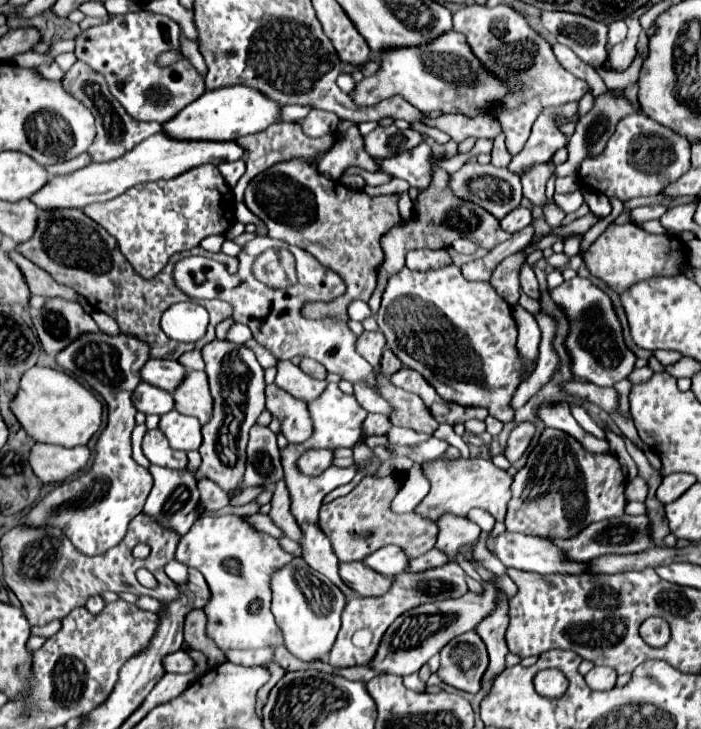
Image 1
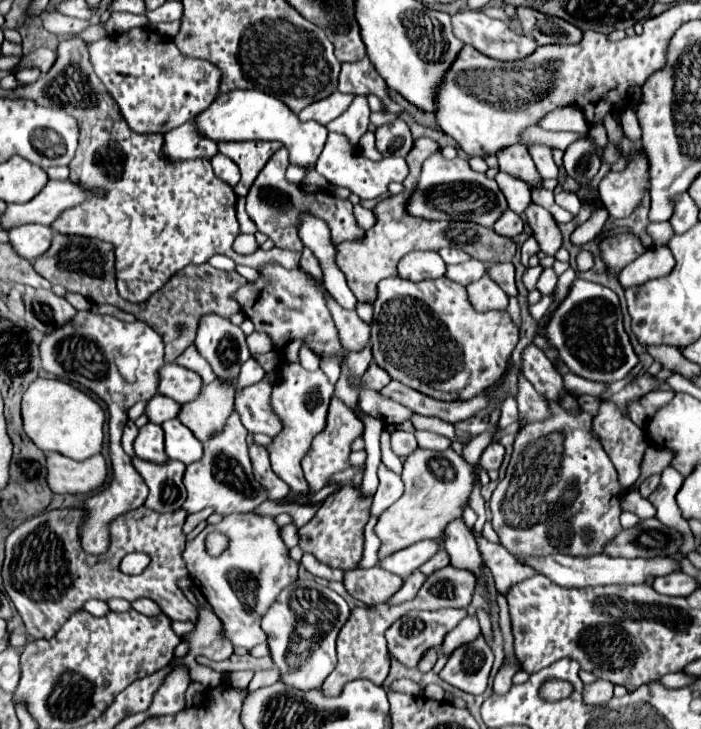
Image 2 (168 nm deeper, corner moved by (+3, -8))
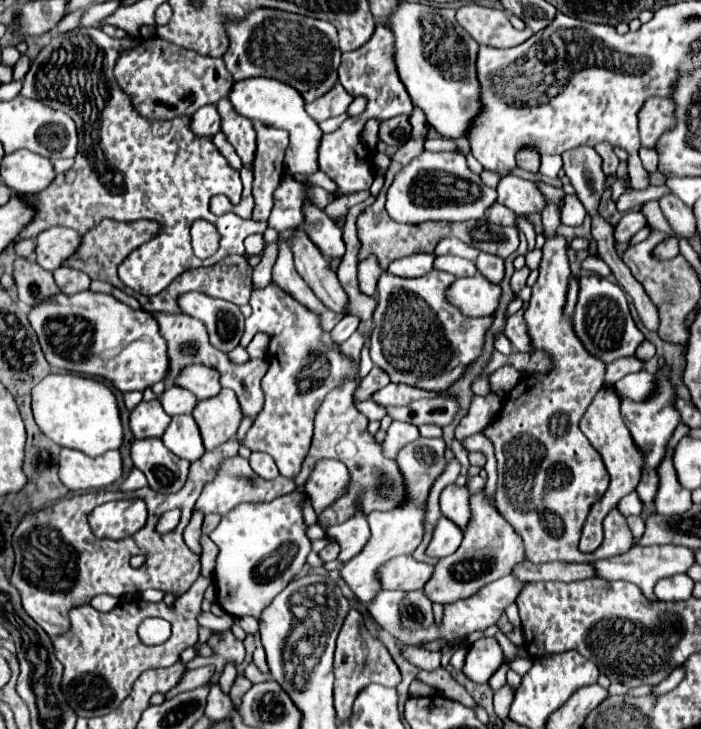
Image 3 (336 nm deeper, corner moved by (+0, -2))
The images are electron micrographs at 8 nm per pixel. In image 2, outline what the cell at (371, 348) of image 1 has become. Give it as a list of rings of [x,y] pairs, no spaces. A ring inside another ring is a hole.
[[[322,288],[328,300],[328,308],[334,320],[334,326],[338,328],[338,338],[346,350],[362,350],[366,342],[370,340],[370,326],[358,318],[354,310],[342,308],[328,292]]]

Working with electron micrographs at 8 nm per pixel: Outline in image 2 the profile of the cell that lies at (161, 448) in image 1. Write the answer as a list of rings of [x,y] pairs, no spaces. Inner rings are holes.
[[[148,422],[138,428],[138,436],[134,440],[134,452],[142,460],[150,462],[164,462],[168,456],[164,452],[164,432],[162,426]]]

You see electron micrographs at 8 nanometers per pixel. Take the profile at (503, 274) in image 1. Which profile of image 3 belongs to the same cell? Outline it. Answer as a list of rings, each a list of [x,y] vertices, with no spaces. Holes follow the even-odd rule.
[[[477,274],[473,278],[457,278],[449,288],[449,302],[461,308],[467,316],[489,316],[501,300],[501,286]]]

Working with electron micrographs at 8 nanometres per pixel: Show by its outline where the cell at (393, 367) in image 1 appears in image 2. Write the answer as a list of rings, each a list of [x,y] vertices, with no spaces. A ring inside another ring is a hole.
[[[372,362],[370,368],[366,370],[366,374],[362,376],[362,386],[380,392],[380,390],[390,382],[390,380],[392,380],[392,378],[388,376],[388,372],[382,370],[382,368],[378,368],[378,366]]]

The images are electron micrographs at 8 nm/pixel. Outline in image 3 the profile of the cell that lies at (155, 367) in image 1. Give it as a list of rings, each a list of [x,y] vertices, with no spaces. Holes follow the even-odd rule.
[[[189,364],[181,370],[181,374],[173,380],[177,386],[185,386],[185,390],[193,392],[199,400],[211,398],[221,390],[217,370],[211,370],[201,364]]]

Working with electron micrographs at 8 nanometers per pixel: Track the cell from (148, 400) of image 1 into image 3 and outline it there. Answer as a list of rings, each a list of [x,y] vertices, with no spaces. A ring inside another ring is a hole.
[[[171,384],[161,396],[159,396],[159,402],[163,406],[163,410],[169,414],[169,416],[179,416],[179,414],[191,414],[195,404],[197,404],[197,398],[181,388],[181,386],[175,386]]]

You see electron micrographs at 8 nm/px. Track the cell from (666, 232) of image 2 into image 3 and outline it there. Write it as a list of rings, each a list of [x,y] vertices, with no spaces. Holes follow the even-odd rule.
[[[625,212],[619,224],[615,226],[615,240],[627,242],[645,226],[645,216],[641,212]]]

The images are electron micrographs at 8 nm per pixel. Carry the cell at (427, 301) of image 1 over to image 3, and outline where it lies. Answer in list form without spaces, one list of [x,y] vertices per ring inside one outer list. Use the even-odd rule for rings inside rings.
[[[431,270],[421,278],[401,278],[385,272],[377,284],[379,304],[373,314],[373,334],[369,342],[371,360],[383,368],[391,382],[403,382],[423,390],[447,392],[465,368],[481,356],[485,334],[493,326],[493,316],[469,318],[447,300],[447,290],[455,282],[453,274]]]

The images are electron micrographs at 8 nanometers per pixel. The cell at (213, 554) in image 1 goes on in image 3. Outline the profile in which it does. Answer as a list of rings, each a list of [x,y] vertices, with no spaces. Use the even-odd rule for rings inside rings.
[[[299,492],[275,498],[273,502],[257,502],[257,504],[241,504],[229,510],[229,514],[223,516],[219,526],[209,534],[209,538],[217,544],[219,554],[215,560],[213,570],[213,582],[215,582],[215,600],[217,604],[231,614],[233,618],[241,616],[253,616],[259,618],[263,608],[271,604],[271,600],[301,572],[307,554],[311,552],[311,544],[305,536],[305,524],[303,524],[303,496]]]

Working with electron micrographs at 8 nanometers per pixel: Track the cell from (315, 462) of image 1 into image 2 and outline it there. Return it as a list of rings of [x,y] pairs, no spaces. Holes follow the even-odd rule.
[[[332,396],[330,412],[326,416],[326,428],[314,438],[310,452],[302,460],[302,468],[304,468],[304,476],[306,476],[306,482],[308,482],[310,494],[324,488],[334,474],[338,474],[338,472],[342,472],[350,466],[350,462],[348,462],[348,456],[352,452],[350,446],[352,446],[354,438],[362,436],[362,430],[364,430],[364,424],[356,418],[356,414],[340,398]]]

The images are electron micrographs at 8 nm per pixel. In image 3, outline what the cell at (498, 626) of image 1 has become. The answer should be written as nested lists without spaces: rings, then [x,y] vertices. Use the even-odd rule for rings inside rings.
[[[455,484],[447,486],[439,498],[439,508],[445,518],[449,518],[463,532],[471,520],[469,510],[469,492],[467,488],[459,488]]]

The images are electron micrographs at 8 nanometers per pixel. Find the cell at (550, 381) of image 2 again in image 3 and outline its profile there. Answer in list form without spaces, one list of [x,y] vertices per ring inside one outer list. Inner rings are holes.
[[[519,310],[517,314],[511,314],[507,318],[507,326],[505,326],[505,336],[511,340],[511,344],[515,346],[515,350],[525,352],[525,354],[533,354],[533,344],[531,338],[527,334],[525,328],[525,320],[523,320],[523,310]]]

